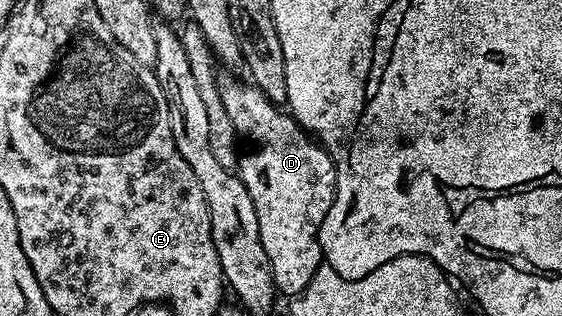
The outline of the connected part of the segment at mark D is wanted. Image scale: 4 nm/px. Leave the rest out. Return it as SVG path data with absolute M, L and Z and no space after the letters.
M223 73L218 81L221 101L243 146L237 174L253 197L253 209L257 209L257 229L261 229L261 245L265 245L265 257L269 257L275 290L280 296L294 297L313 281L313 273L323 262L319 230L333 205L335 163L280 104L269 101L254 83L242 83L234 77Z

